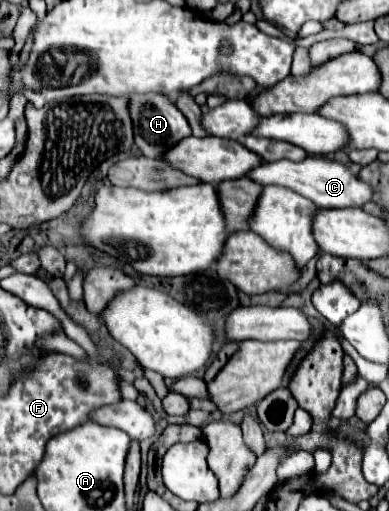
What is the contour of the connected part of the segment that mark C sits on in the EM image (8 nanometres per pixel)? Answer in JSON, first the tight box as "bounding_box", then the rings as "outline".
{"bounding_box":[247,156,373,208],"outline":[[[307,156],[301,162],[291,162],[291,160],[277,160],[277,162],[265,162],[265,166],[257,166],[253,174],[247,174],[255,182],[261,182],[261,186],[283,186],[289,188],[305,198],[309,198],[313,204],[321,208],[357,208],[363,206],[365,202],[371,200],[373,188],[359,178],[355,178],[343,164],[317,158],[317,156]]]}

